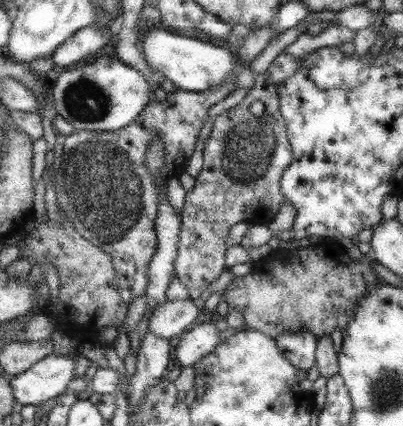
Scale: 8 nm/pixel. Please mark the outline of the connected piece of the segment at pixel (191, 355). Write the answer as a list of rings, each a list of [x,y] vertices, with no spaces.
[[[201,323],[180,335],[176,354],[181,367],[195,367],[218,348],[219,330],[213,323]]]

